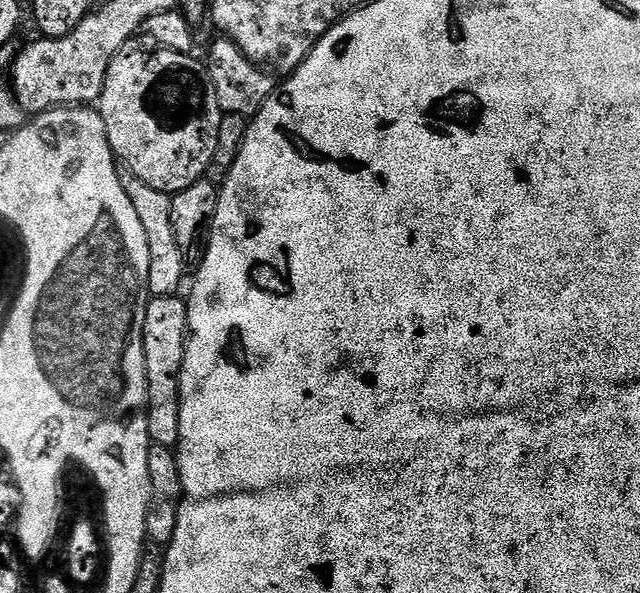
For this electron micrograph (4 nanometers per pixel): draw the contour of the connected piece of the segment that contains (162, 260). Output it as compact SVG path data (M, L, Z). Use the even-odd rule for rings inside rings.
M117 163L118 182L122 182L122 190L126 190L126 198L134 206L138 218L142 222L142 230L146 230L146 242L150 246L150 278L148 290L152 296L174 296L181 291L180 283L184 280L184 255L178 250L178 238L174 238L174 222L170 222L170 206L172 196L162 190L154 190L154 186L146 186L130 166Z

